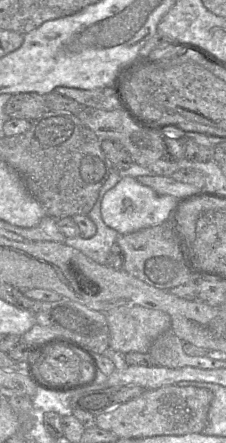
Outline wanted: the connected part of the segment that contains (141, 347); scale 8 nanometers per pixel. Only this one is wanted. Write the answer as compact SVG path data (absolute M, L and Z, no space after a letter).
M124 305L105 313L110 348L116 354L148 353L154 340L171 328L170 316L160 310Z

